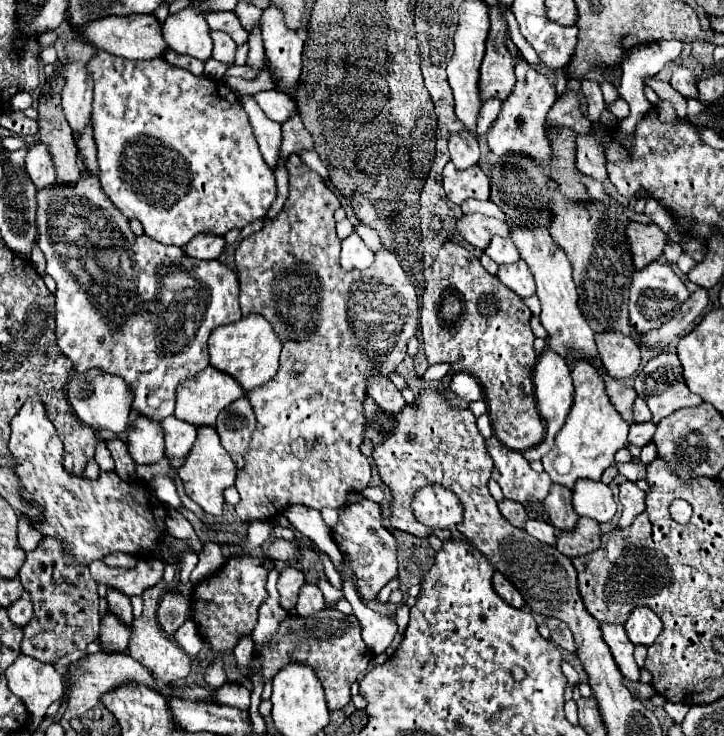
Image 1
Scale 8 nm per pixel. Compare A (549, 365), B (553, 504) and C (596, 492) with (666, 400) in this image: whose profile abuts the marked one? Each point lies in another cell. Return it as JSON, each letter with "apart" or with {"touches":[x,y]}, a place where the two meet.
{"A":"apart","B":"apart","C":"apart"}

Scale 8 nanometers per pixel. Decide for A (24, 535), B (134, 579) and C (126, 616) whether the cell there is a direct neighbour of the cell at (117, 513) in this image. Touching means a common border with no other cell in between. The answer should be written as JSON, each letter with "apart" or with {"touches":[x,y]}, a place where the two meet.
{"A":{"touches":[34,529]},"B":{"touches":[93,561]},"C":"apart"}

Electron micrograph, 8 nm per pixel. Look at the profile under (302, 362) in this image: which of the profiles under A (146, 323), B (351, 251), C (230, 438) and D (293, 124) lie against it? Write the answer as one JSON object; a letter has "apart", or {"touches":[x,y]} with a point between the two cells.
{"A":{"touches":[239,291]},"B":{"touches":[354,268]},"C":{"touches":[255,423]},"D":{"touches":[289,155]}}

